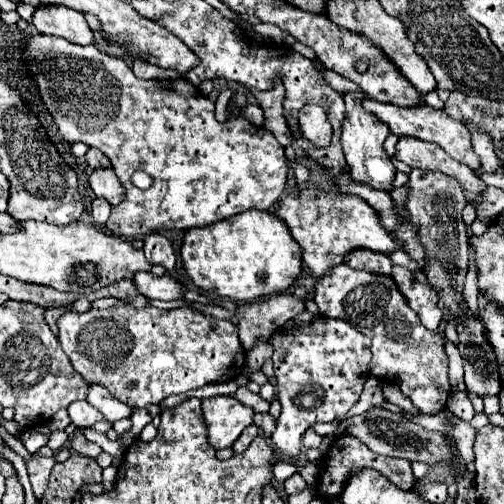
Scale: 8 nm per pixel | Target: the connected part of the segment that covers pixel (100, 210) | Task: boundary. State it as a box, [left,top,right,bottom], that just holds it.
[91,199,109,225]

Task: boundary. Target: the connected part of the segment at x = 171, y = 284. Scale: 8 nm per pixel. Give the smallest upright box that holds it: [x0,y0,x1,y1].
[133,271,183,301]

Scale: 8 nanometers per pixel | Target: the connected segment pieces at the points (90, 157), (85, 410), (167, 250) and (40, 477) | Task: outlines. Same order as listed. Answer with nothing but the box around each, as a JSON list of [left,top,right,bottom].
[[85,149,109,169],[67,401,103,429],[143,233,175,271],[27,455,55,499]]

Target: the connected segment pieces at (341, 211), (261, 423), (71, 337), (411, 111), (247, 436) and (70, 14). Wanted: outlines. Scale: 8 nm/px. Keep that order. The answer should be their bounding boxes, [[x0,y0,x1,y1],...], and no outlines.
[[277,187,405,281],[255,413,275,437],[57,307,245,407],[363,99,479,169],[233,425,259,453],[33,5,93,45]]

